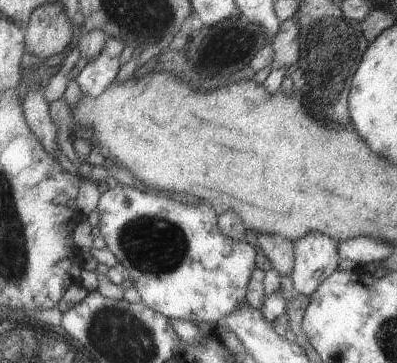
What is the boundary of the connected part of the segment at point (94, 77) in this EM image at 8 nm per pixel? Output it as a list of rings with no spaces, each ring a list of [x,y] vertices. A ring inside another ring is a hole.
[[[113,35],[108,36],[103,51],[93,61],[89,61],[76,77],[82,93],[95,99],[111,85],[119,73],[119,56],[125,46],[123,40],[115,39]]]

